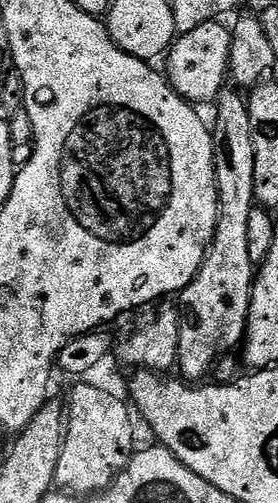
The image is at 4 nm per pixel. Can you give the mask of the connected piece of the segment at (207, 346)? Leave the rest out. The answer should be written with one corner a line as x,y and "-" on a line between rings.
226,87
214,102
216,122
211,122
214,175
218,191
218,223
208,244
208,254
198,275
178,294
180,330
176,365
179,376
200,383
223,353
244,340
248,322
254,266
250,259
250,215
254,199
254,142
250,140
250,111
243,92

